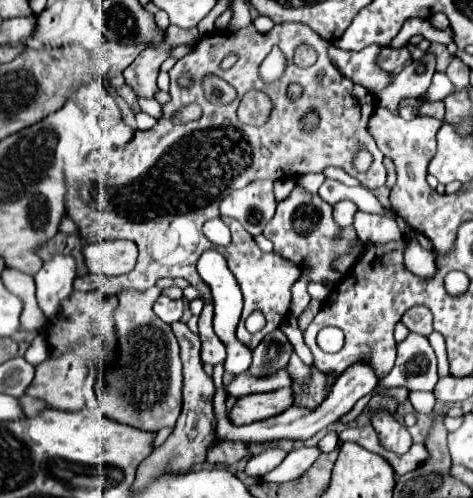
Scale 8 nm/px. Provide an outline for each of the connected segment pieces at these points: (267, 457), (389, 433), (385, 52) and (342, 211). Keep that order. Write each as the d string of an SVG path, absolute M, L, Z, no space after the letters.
M267 448L267 450L263 450L261 454L255 454L255 456L249 458L249 462L247 462L247 466L245 466L245 472L247 472L249 476L261 478L261 476L265 476L267 472L271 472L275 466L279 466L285 456L287 456L287 452L281 450L281 448Z
M377 408L375 412L371 412L371 424L387 450L395 454L405 454L411 448L411 434L407 432L405 424L397 422L397 418L389 410Z
M381 48L377 56L377 66L383 72L393 72L397 68L403 68L411 60L411 54L405 48Z
M341 200L333 206L333 218L335 222L341 226L341 228L347 228L353 224L353 218L355 218L355 212L359 208L351 202L351 200Z

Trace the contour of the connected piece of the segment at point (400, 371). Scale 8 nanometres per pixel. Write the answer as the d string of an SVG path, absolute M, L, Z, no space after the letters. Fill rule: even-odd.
M411 332L401 344L397 344L397 362L389 376L379 380L377 388L405 388L409 392L433 390L437 380L437 360L429 340Z

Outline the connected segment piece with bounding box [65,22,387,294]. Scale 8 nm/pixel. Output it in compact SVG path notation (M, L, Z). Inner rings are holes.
M291 22L273 26L267 34L259 34L253 24L235 32L211 32L209 36L203 36L195 48L169 72L171 98L161 106L161 120L157 120L157 124L149 130L137 130L125 146L115 148L115 194L109 190L111 198L95 198L91 186L85 188L83 180L79 184L79 178L69 182L69 172L65 174L65 188L67 192L71 190L71 198L65 200L67 216L79 224L83 224L85 218L91 220L85 224L87 228L77 226L81 238L85 242L117 238L131 240L139 250L137 266L125 274L123 282L105 282L99 290L107 294L115 294L123 288L147 290L159 278L185 278L191 286L203 284L195 268L203 250L211 248L211 242L203 234L203 224L219 216L219 202L225 196L237 188L243 188L251 180L281 180L303 176L307 172L321 172L327 166L339 166L369 190L381 188L385 184L387 172L383 166L383 154L367 132L367 120L375 108L375 100L369 90L339 74L339 70L331 64L327 50L329 42L309 30L309 26ZM303 42L315 46L319 54L317 62L307 70L293 64L293 52ZM271 46L279 46L279 50L285 54L287 68L277 82L267 84L259 76L259 66L271 52ZM229 52L239 54L239 62L229 72L223 72L219 70L219 62ZM181 72L193 72L197 78L193 88L181 90L177 86L177 76ZM205 76L221 76L225 82L237 88L237 98L225 106L211 104L201 88L201 78ZM289 84L299 84L303 88L301 98L287 98ZM249 90L261 90L273 102L271 116L263 126L247 126L237 118L237 106L243 94ZM191 102L197 102L203 108L201 120L175 126L171 122L173 112ZM309 110L319 116L319 122L313 128L303 124L303 118ZM359 148L369 150L373 156L373 164L367 172L357 172L353 168L355 152ZM261 150L267 150L269 154L265 156Z

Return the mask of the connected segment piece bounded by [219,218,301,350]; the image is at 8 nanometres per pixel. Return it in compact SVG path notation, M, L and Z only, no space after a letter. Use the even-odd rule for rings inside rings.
M223 218L223 222L231 230L231 242L225 246L225 250L219 250L219 252L225 256L225 260L229 264L229 270L237 278L237 284L239 284L239 288L243 292L243 298L245 298L245 308L243 308L243 314L241 314L241 326L237 328L237 340L253 350L263 340L263 336L267 332L273 332L275 328L279 328L283 324L285 316L289 314L291 286L299 280L301 270L299 270L297 264L293 264L291 260L285 260L283 256L279 256L275 252L261 252L259 246L255 244L253 236L247 230L243 230L243 226L235 218ZM255 310L263 312L267 324L259 332L251 334L245 328L245 320Z

